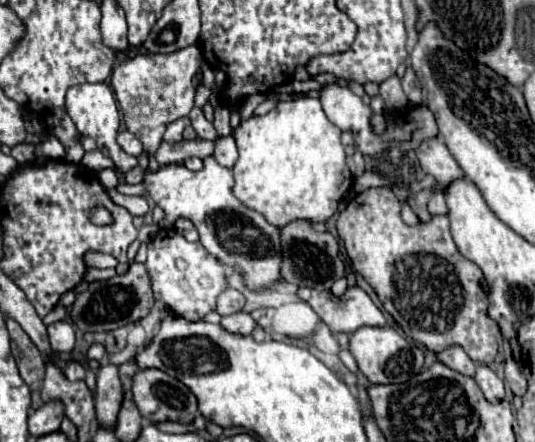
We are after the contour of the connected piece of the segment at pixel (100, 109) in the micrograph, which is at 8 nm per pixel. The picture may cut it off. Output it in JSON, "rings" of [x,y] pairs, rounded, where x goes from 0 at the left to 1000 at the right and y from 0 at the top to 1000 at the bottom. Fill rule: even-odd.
{"rings":[[[148,190],[148,195],[129,199],[125,204],[125,253],[136,271],[136,281],[144,285],[148,303],[174,312],[181,335],[215,367],[219,389],[237,394],[241,385],[249,385],[260,371],[256,357],[234,348],[215,321],[215,308],[222,294],[222,249],[219,249],[215,213],[200,190]]]}

